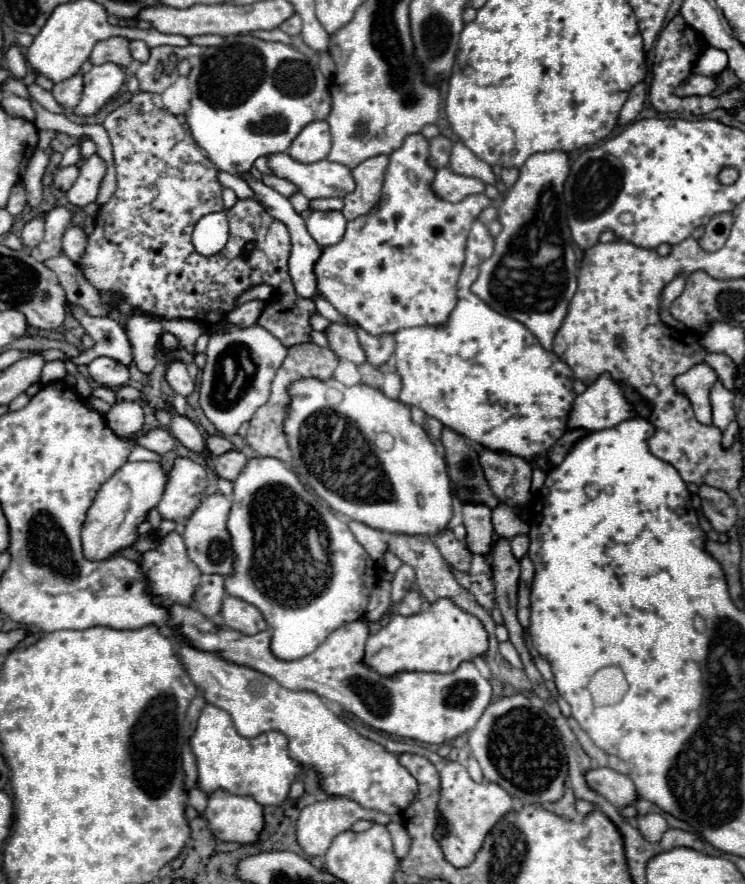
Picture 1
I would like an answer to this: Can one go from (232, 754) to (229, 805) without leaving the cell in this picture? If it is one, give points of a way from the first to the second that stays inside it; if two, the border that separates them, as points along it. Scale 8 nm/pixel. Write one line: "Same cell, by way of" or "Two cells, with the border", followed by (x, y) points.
Two cells, with the border (208, 797), (214, 794), (214, 792), (226, 791), (230, 794), (238, 796), (253, 796), (256, 799), (256, 802), (259, 802), (262, 806), (265, 807)

